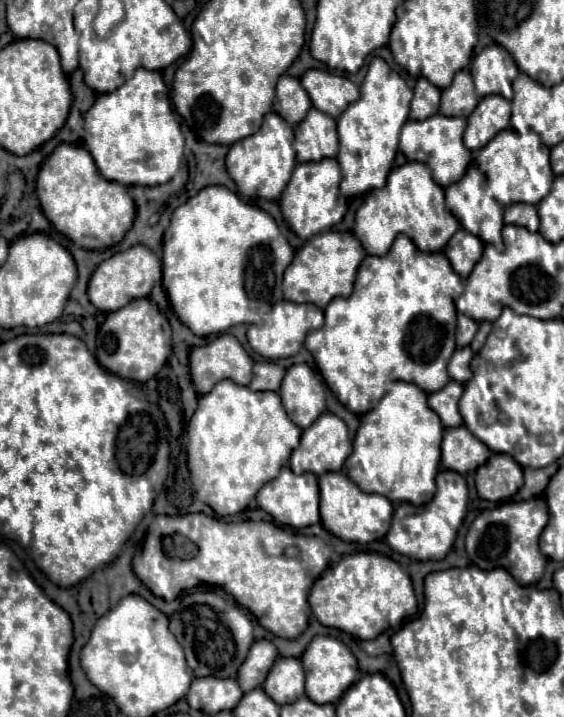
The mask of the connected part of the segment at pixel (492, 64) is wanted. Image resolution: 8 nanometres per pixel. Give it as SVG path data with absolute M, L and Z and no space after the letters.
M485 47L471 63L471 77L475 83L475 93L485 95L503 95L505 99L513 97L511 83L519 75L519 69L511 55L499 47Z

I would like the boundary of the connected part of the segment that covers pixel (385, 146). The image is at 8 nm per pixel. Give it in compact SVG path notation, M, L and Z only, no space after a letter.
M373 57L361 85L361 97L355 103L351 103L345 109L345 113L337 119L339 133L337 161L343 173L341 193L345 197L363 195L371 189L383 187L397 153L399 131L403 123L409 119L411 95L413 91L407 87L403 77L397 71L393 71L385 63L385 59Z

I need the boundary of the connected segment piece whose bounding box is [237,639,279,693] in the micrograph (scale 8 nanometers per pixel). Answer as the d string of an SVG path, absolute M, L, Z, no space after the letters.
M267 639L255 641L251 645L247 659L239 667L239 677L237 677L237 681L245 693L263 685L263 679L267 677L267 671L271 669L271 665L275 663L277 657L279 657L277 647Z

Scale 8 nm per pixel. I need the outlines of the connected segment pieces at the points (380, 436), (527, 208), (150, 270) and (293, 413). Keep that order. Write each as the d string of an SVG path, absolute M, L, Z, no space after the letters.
M395 381L375 409L361 417L353 441L353 453L342 471L351 475L363 491L387 495L391 501L423 505L435 493L435 475L441 458L443 425L439 415L427 405L427 393L415 383Z
M511 203L505 207L505 223L527 227L529 231L537 231L539 217L535 205L529 203Z
M133 245L127 251L115 253L113 257L101 261L89 279L89 301L99 311L117 311L125 307L129 301L139 297L149 297L153 285L161 281L161 261L159 257L145 245Z
M307 363L287 369L279 395L289 419L301 429L309 427L325 411L323 379Z

